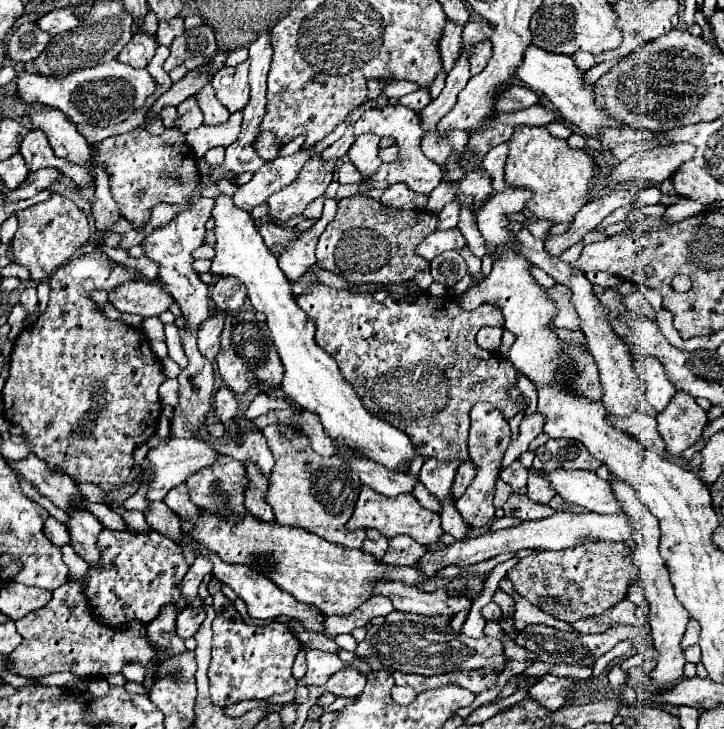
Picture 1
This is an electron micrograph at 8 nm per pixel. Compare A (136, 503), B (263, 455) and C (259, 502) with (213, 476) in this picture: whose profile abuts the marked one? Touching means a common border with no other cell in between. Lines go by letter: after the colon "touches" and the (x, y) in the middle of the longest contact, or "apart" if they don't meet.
A: apart
B: touches (234, 458)
C: touches (247, 487)

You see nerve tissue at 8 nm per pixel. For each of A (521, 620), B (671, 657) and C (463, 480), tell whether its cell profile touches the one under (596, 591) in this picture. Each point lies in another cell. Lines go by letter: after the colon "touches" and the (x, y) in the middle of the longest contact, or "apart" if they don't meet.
A: touches (519, 593)
B: touches (635, 565)
C: apart

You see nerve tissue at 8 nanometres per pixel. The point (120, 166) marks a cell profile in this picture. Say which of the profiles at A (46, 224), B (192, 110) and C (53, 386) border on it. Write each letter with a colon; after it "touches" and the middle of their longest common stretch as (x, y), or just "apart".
A: apart
B: touches (180, 130)
C: touches (110, 188)

